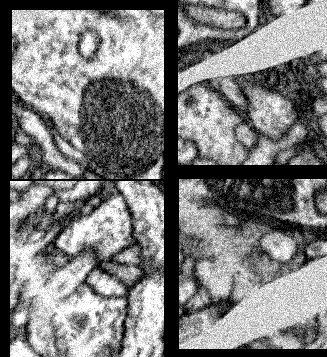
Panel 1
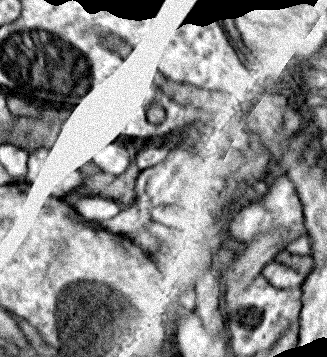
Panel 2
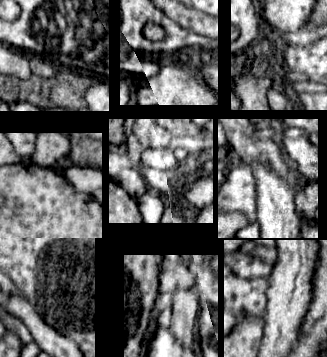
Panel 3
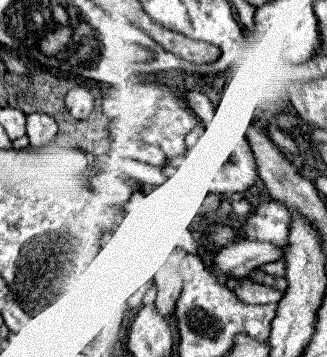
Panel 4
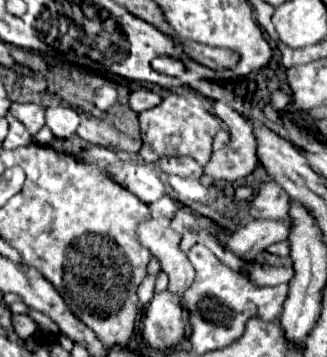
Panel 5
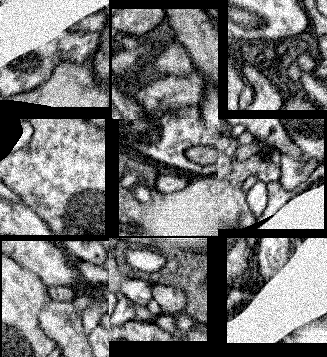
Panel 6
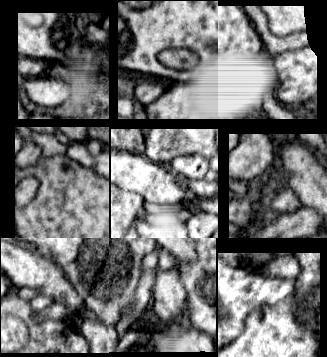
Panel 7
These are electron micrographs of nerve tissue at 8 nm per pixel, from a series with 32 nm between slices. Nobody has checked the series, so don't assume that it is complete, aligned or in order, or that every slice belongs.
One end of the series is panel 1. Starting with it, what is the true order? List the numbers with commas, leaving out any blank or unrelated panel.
1, 2, 3, 4, 5, 6, 7

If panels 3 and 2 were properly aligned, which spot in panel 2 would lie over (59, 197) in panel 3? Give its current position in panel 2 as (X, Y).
(67, 226)

